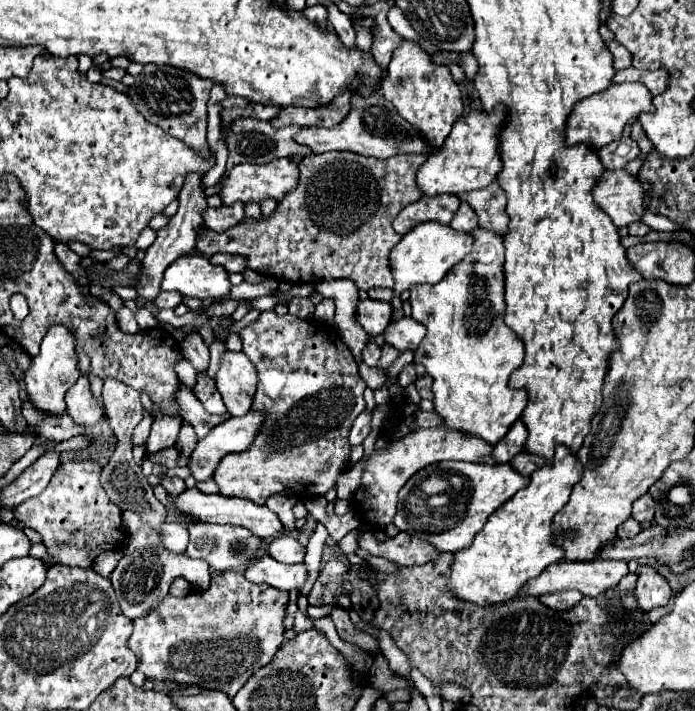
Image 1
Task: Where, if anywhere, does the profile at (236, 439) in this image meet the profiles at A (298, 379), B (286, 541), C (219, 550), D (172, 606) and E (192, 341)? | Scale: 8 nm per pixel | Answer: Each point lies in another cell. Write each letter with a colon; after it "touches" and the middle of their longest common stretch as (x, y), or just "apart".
A: touches (248, 447)
B: apart
C: apart
D: apart
E: apart

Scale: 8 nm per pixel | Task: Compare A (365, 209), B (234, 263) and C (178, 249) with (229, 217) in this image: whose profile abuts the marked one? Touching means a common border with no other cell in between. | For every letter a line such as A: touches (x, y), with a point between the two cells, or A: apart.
A: touches (226, 229)
B: apart
C: touches (201, 216)

